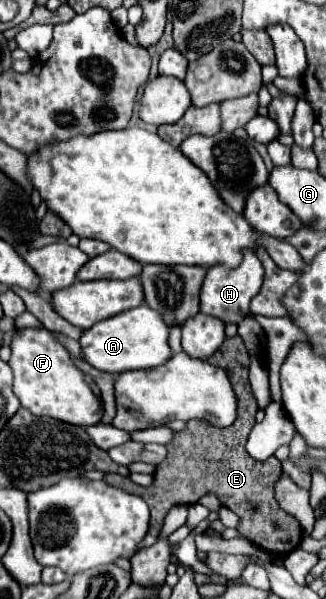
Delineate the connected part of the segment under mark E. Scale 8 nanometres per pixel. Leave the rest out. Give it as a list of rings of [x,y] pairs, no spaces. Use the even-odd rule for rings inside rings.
[[[240,336],[226,338],[224,344],[220,346],[220,350],[208,362],[226,370],[226,374],[232,382],[232,388],[234,388],[234,394],[238,400],[236,424],[232,424],[228,428],[216,428],[216,426],[208,424],[206,420],[190,420],[186,430],[176,432],[174,440],[166,446],[168,460],[164,460],[156,466],[154,484],[148,488],[142,488],[142,486],[134,484],[130,478],[124,478],[118,474],[106,474],[104,480],[116,488],[122,488],[130,494],[140,496],[150,506],[150,512],[152,512],[150,530],[148,530],[146,538],[142,540],[142,548],[152,546],[156,542],[156,536],[160,534],[164,518],[174,504],[194,504],[204,494],[212,492],[226,508],[230,508],[232,512],[236,512],[240,516],[238,532],[244,538],[248,538],[256,546],[264,548],[266,552],[272,552],[274,556],[284,558],[294,548],[298,548],[298,544],[302,540],[302,530],[300,530],[298,520],[292,514],[284,512],[274,498],[274,484],[280,480],[280,474],[282,474],[280,460],[258,462],[258,460],[252,460],[252,456],[248,456],[248,452],[244,448],[246,438],[254,426],[254,416],[256,416],[258,406],[256,406],[256,400],[250,390],[250,382],[248,382],[250,360],[248,360],[248,352],[244,348],[242,338]]]

